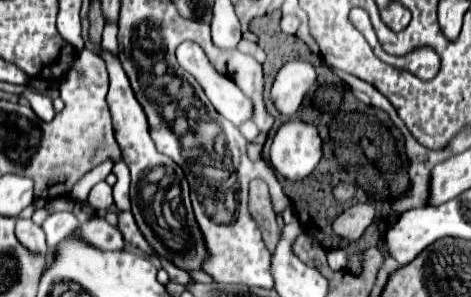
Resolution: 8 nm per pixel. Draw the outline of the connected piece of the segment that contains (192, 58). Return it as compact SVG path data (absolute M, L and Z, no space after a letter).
M182 42L176 48L178 64L192 74L204 88L212 106L234 126L252 118L252 102L242 94L242 90L210 64L208 56L196 42Z

